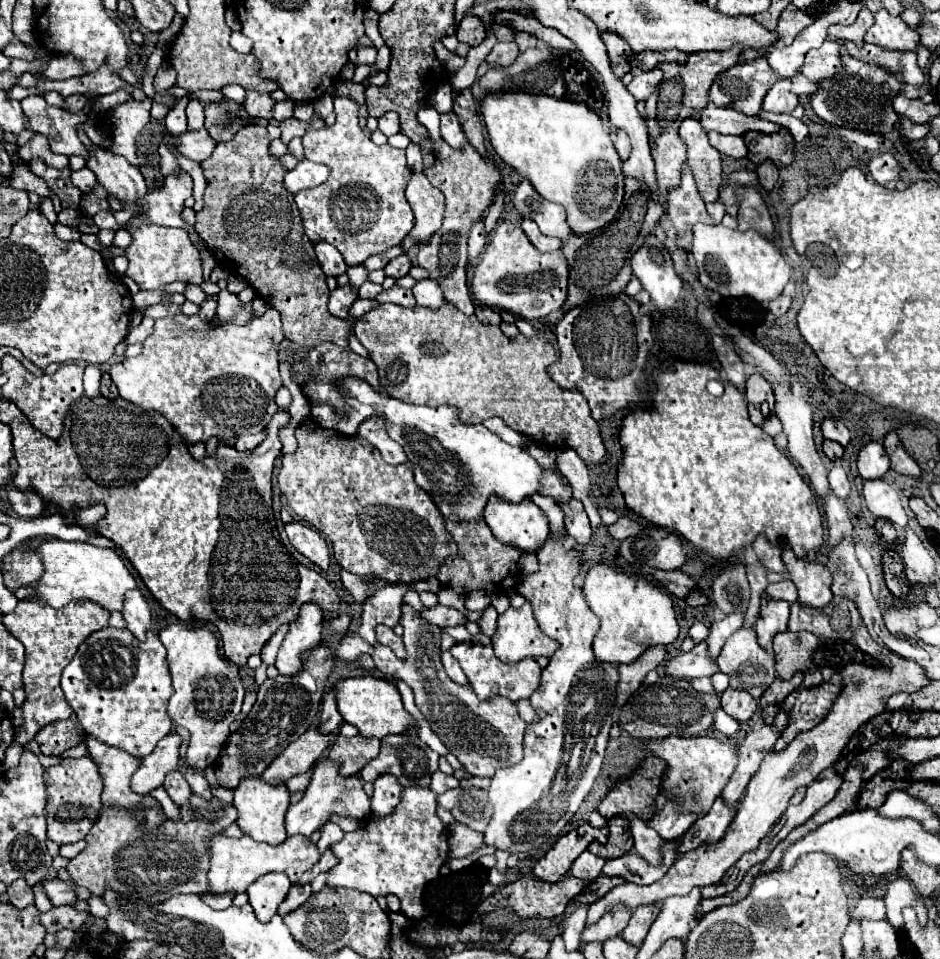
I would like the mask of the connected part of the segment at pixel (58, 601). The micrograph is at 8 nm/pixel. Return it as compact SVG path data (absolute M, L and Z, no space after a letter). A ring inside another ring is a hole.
M60 539L42 541L40 555L44 559L44 575L38 579L36 597L60 609L70 601L88 599L108 611L122 611L124 593L138 589L136 579L114 549L100 549L92 543L68 543Z

